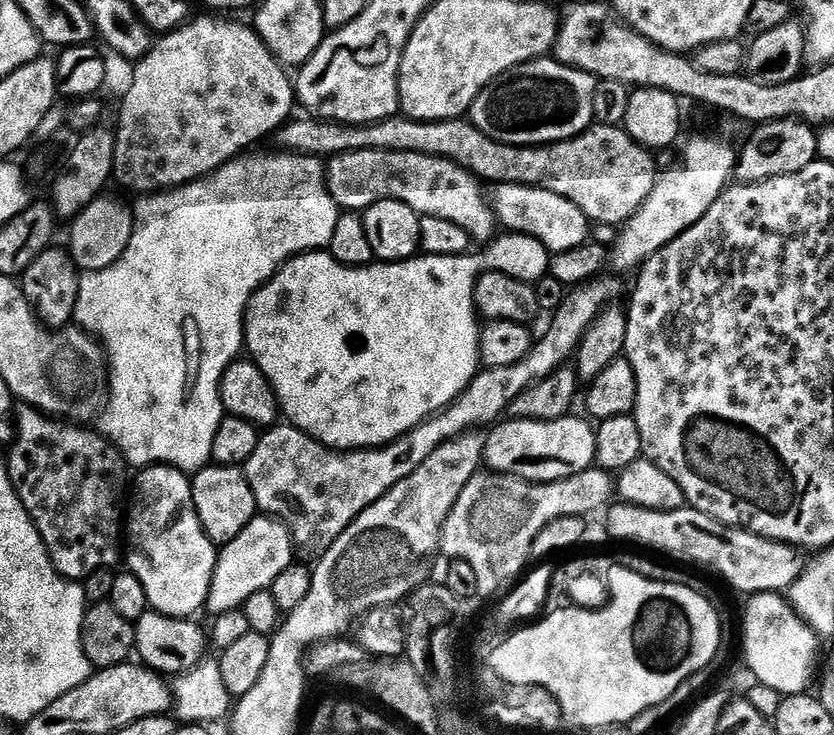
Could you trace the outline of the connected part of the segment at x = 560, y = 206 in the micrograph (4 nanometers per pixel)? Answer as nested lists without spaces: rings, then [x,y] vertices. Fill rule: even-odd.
[[[501,181],[493,188],[490,199],[497,219],[503,225],[505,223],[507,229],[536,237],[551,255],[564,253],[587,243],[592,224],[585,211],[573,200],[542,187],[514,184],[510,181]]]

